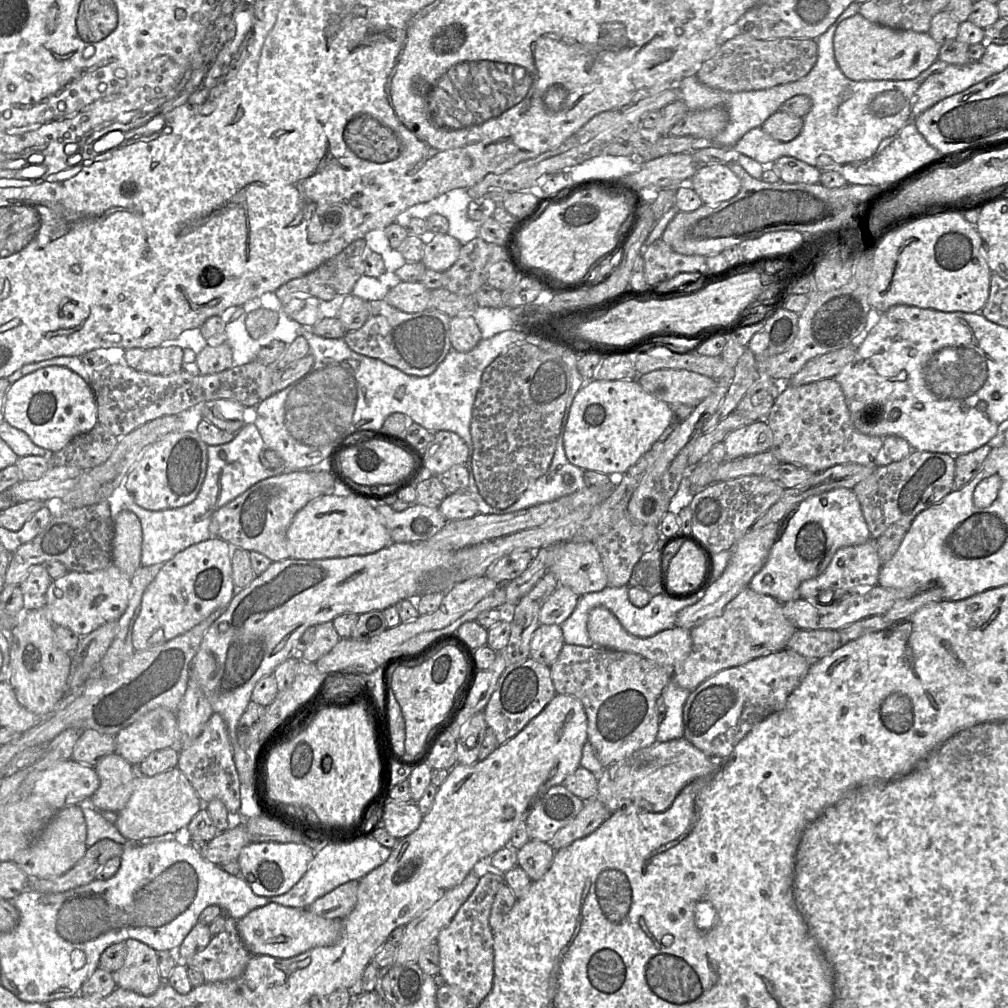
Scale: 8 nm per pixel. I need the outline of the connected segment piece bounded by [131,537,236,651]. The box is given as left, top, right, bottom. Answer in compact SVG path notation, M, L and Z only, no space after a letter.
M211 537L187 547L162 564L143 593L140 611L132 628L135 651L162 645L189 631L215 610L229 605L236 593L231 551L232 545L228 542Z

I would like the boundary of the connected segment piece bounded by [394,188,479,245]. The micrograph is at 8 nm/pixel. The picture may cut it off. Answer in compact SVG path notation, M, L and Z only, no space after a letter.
M454 189L406 209L396 217L394 223L406 227L412 218L426 219L431 214L440 214L449 221L448 234L464 245L479 237L479 224L467 215L471 201L467 189Z

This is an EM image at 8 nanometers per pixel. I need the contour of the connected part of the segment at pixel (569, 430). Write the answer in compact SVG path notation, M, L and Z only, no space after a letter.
M592 379L585 382L572 402L563 438L565 454L571 464L582 470L618 477L635 465L673 424L671 406L646 392L637 380Z

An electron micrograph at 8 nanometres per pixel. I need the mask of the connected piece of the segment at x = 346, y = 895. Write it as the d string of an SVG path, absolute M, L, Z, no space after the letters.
M358 880L340 885L315 900L308 908L311 912L326 919L344 919L356 905L358 885Z

